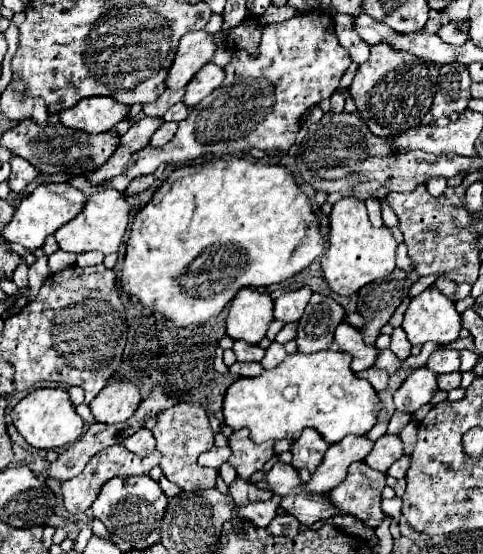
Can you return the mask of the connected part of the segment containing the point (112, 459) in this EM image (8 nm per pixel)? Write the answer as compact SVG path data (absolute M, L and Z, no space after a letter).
M111 445L103 451L99 451L99 455L95 455L95 459L91 459L91 463L87 463L85 471L79 473L75 479L67 481L61 485L63 489L63 501L69 513L83 513L91 507L91 503L95 501L99 489L111 479L111 477L131 477L131 475L147 475L155 465L159 465L161 455L159 451L153 451L151 455L135 455L131 451L127 451L123 445Z

